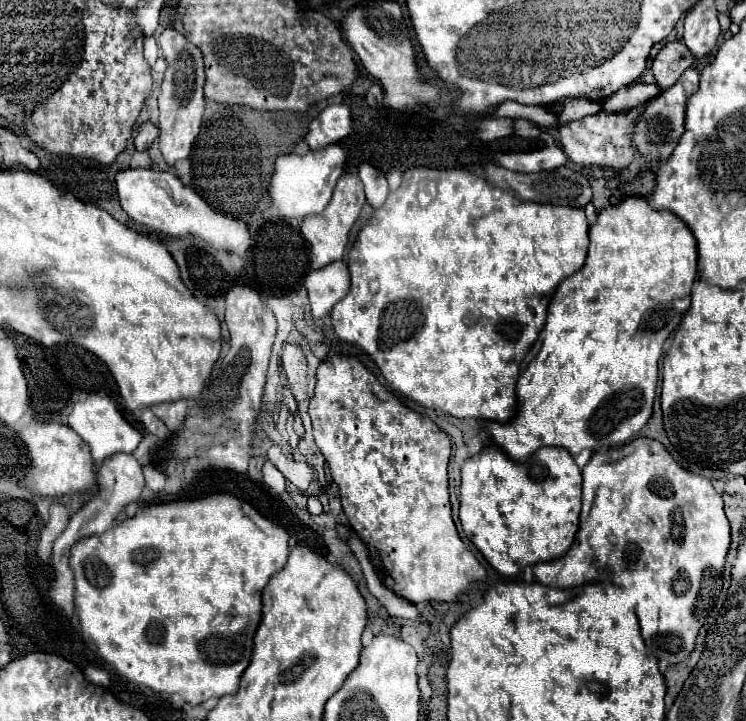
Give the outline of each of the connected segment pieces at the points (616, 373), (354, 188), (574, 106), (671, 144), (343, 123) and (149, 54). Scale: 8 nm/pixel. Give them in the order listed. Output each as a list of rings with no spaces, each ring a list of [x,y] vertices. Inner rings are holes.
[[[628,197],[622,203],[600,211],[598,221],[590,227],[590,249],[588,249],[588,257],[586,257],[584,267],[558,285],[558,289],[552,297],[552,303],[548,307],[546,325],[540,331],[540,337],[536,339],[536,343],[530,347],[530,353],[526,355],[526,359],[520,363],[520,377],[516,383],[520,405],[518,405],[516,417],[504,425],[502,423],[486,423],[486,429],[492,435],[492,441],[514,461],[526,461],[540,447],[564,447],[572,455],[578,455],[586,447],[592,451],[602,451],[602,449],[608,449],[614,445],[624,445],[630,439],[634,439],[634,435],[648,423],[648,419],[652,415],[652,403],[654,403],[656,385],[658,385],[658,359],[662,353],[662,345],[670,337],[670,333],[676,331],[676,327],[682,321],[682,315],[690,307],[690,291],[692,291],[692,283],[694,283],[696,271],[698,271],[698,263],[696,263],[698,255],[696,253],[698,253],[696,239],[694,239],[692,231],[688,229],[688,225],[680,217],[672,215],[670,211],[652,209],[648,205],[648,201],[642,197]]]
[[[344,173],[342,179],[338,179],[334,195],[332,195],[328,207],[324,209],[324,213],[304,217],[300,231],[306,237],[306,241],[310,243],[310,253],[312,253],[310,267],[312,269],[322,269],[322,267],[330,265],[332,261],[338,261],[338,259],[344,257],[344,249],[348,245],[350,229],[354,227],[356,219],[360,217],[360,211],[362,211],[364,203],[366,203],[364,185],[362,185],[360,177],[356,173]]]
[[[562,99],[562,103],[552,103],[546,109],[554,113],[558,117],[558,125],[562,125],[562,123],[568,123],[570,119],[596,115],[602,111],[602,107],[604,105],[600,101],[592,101],[592,99]]]
[[[688,69],[684,73],[684,77],[670,89],[662,91],[660,95],[656,95],[644,115],[638,119],[636,127],[634,127],[634,147],[638,149],[638,153],[642,153],[648,161],[660,161],[660,159],[668,159],[680,139],[680,135],[684,133],[684,111],[686,111],[686,101],[690,95],[694,95],[698,91],[698,71],[696,69]]]
[[[328,105],[312,123],[306,135],[310,149],[340,143],[352,133],[352,113],[346,105]]]
[[[146,37],[144,39],[143,52],[145,59],[149,65],[153,65],[157,60],[158,46],[154,37]]]

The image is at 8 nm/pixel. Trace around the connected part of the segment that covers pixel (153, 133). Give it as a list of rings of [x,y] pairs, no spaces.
[[[148,121],[144,125],[140,125],[140,131],[134,139],[134,145],[136,145],[136,151],[148,151],[152,141],[158,137],[158,129]]]

